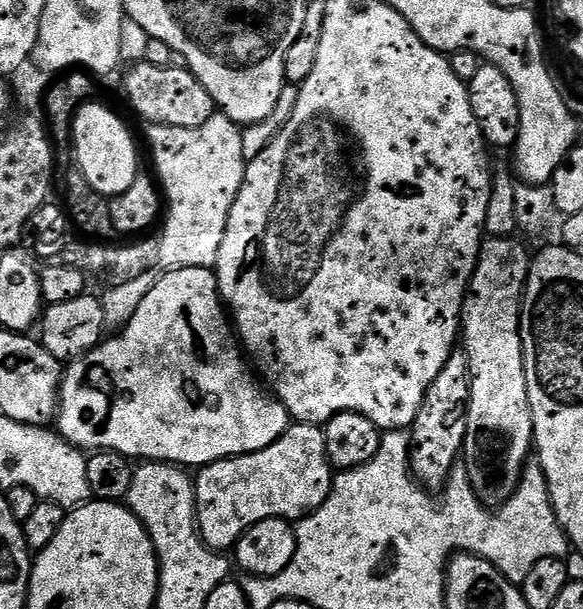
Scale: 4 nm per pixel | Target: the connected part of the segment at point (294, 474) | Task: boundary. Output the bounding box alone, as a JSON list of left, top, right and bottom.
[195,424,334,552]

